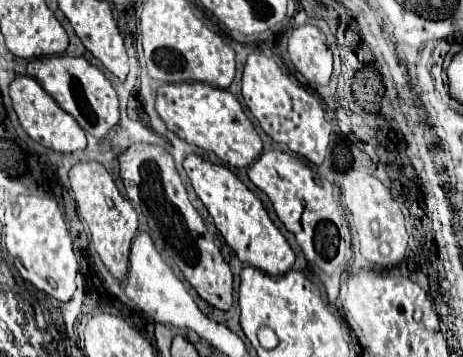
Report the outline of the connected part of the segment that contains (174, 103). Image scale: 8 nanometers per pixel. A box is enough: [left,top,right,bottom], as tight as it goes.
[156,82,262,168]

